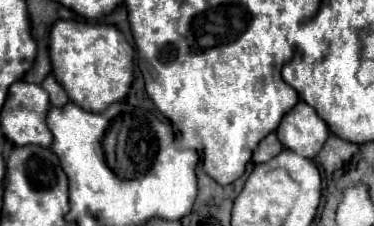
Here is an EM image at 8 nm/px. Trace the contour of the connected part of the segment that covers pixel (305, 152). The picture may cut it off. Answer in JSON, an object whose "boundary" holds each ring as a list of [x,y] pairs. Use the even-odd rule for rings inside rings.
{"boundary":[[[299,100],[295,108],[283,116],[277,136],[285,148],[305,158],[315,158],[323,148],[329,130],[317,112],[307,102]]]}

